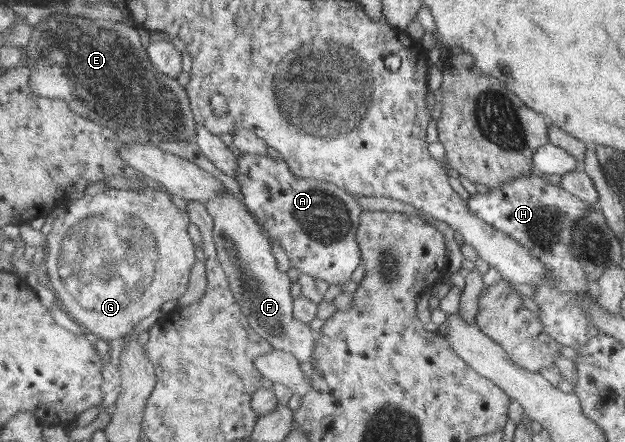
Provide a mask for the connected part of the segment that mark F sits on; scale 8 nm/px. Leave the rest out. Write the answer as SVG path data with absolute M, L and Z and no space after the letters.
M231 192L208 200L206 206L215 219L213 233L220 263L244 315L248 316L248 321L273 348L289 352L300 362L311 362L315 352L316 334L310 331L308 323L298 321L292 315L294 299L290 295L290 277L287 271L278 270L276 257L270 252L272 243L269 236L262 231L257 219L252 218L247 205L242 204Z

